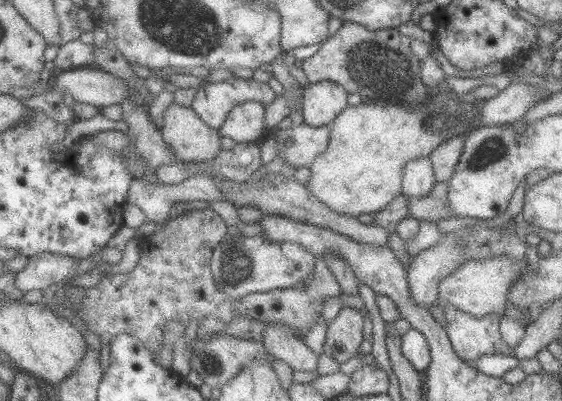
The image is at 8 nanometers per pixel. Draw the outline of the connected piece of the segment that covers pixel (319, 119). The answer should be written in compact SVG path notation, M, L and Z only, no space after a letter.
M335 82L310 83L302 93L303 123L317 128L327 126L348 106L347 92Z

